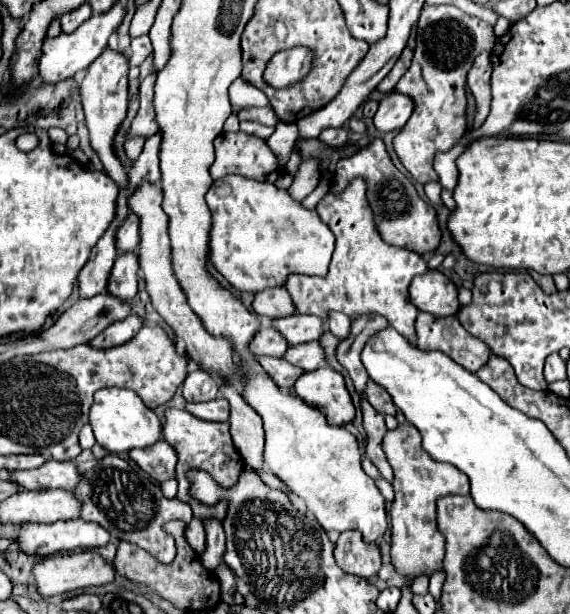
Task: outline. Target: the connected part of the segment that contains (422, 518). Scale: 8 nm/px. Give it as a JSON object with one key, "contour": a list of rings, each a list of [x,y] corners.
{"contour":[[[399,425],[383,437],[383,451],[393,467],[395,499],[391,503],[391,559],[395,569],[413,579],[423,571],[431,573],[443,565],[445,537],[437,529],[435,501],[447,493],[469,493],[465,473],[453,473],[453,465],[433,461],[421,447],[421,435],[413,425]]]}

